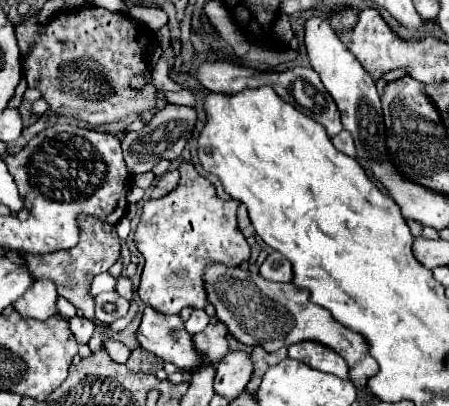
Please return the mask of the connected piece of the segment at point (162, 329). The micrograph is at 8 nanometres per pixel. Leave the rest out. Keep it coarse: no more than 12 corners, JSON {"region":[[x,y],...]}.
{"region":[[146,307],[138,343],[188,375],[208,365],[180,315]]}

